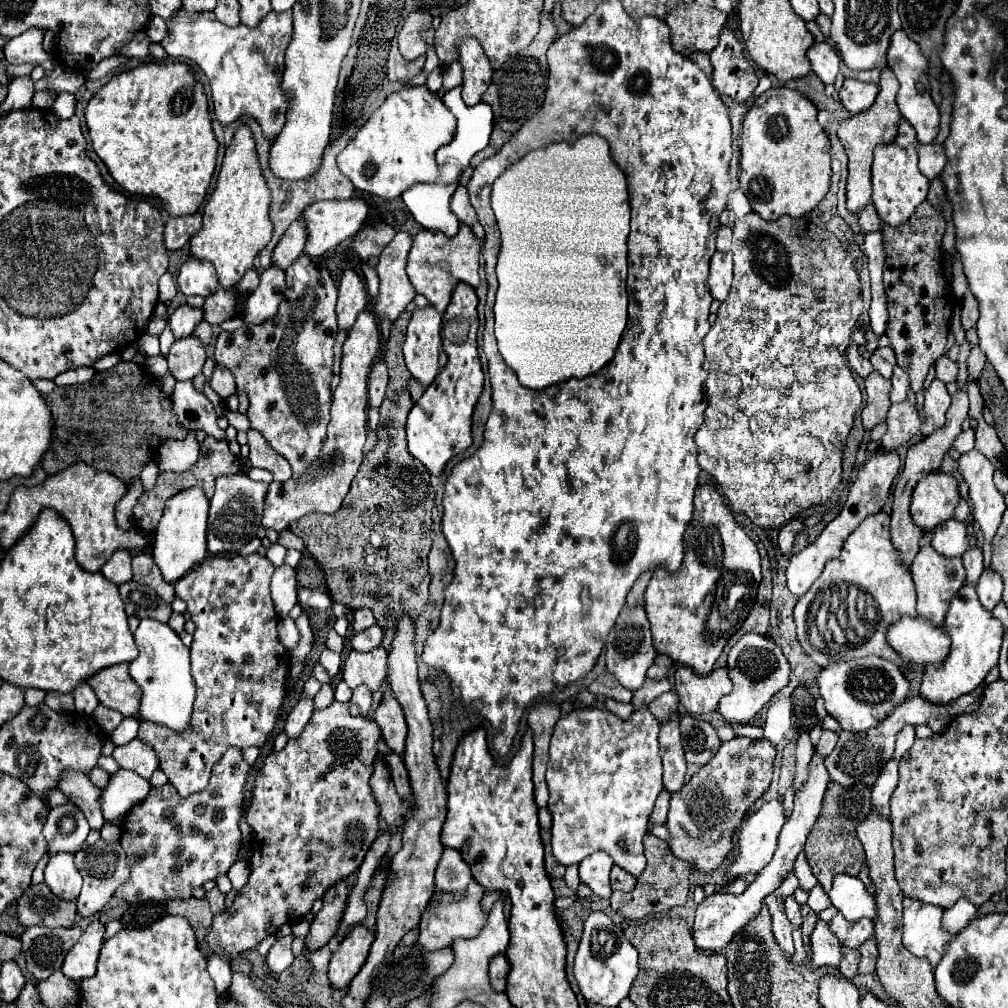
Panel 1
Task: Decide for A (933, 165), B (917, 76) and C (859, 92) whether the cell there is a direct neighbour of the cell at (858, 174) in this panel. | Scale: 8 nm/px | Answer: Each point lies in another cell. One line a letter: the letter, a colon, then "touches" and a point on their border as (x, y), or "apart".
A: apart
B: touches (897, 90)
C: touches (871, 104)

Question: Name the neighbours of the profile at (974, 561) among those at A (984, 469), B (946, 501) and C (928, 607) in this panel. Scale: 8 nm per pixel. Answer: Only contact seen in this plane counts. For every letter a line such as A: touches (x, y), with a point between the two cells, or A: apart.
A: touches (982, 554)
B: apart
C: touches (964, 570)

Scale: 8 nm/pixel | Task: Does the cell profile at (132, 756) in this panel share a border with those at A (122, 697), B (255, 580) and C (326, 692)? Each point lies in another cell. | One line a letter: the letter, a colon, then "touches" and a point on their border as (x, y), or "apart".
A: apart
B: touches (153, 749)
C: apart

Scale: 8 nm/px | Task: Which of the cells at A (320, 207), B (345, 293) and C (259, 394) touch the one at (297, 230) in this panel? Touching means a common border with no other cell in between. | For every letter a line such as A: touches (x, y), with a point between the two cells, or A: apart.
A: touches (306, 233)
B: apart
C: touches (293, 262)

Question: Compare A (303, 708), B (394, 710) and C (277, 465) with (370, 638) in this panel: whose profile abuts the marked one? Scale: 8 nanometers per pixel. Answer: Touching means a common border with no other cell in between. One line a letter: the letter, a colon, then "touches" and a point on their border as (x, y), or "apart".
A: apart
B: apart
C: apart

